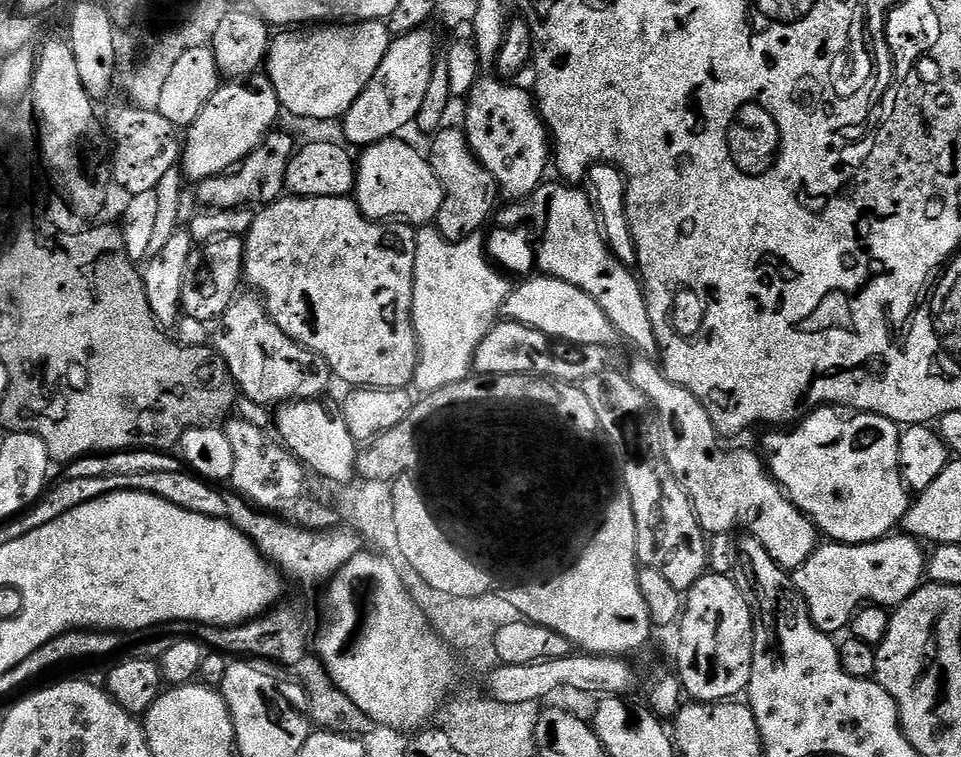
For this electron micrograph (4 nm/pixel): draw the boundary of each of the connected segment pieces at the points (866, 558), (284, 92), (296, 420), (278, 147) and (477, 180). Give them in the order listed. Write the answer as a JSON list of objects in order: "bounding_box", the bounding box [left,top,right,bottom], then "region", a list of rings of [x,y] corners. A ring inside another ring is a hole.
[{"bounding_box":[794,534,926,634],"region":[[[889,534],[887,536],[883,536],[881,540],[875,540],[869,544],[837,544],[835,542],[821,543],[819,547],[817,547],[816,551],[810,554],[810,558],[801,566],[801,568],[795,569],[794,572],[796,589],[800,591],[802,598],[806,602],[808,613],[814,622],[814,626],[823,632],[837,634],[836,632],[842,631],[843,628],[845,631],[845,629],[851,625],[853,616],[855,616],[856,613],[865,606],[875,606],[877,608],[887,608],[891,610],[898,607],[902,602],[906,602],[906,598],[913,596],[926,580],[926,552],[925,549],[922,550],[920,548],[923,548],[921,541],[908,534]]]},{"bounding_box":[266,20,394,120],"region":[[[383,20],[328,22],[303,30],[280,30],[271,37],[266,61],[266,78],[274,86],[280,107],[304,120],[332,120],[344,117],[358,94],[382,66],[394,36]]]},{"bounding_box":[276,399,358,486],"region":[[[323,399],[314,400],[293,400],[291,404],[285,404],[279,409],[276,416],[276,428],[280,431],[279,439],[285,448],[304,465],[305,469],[317,472],[320,476],[328,476],[336,483],[336,486],[351,485],[358,472],[356,454],[358,451],[358,441],[352,437],[350,430],[346,426],[343,415],[332,408],[324,405]]]},{"bounding_box":[195,130,294,212],"region":[[[281,130],[269,131],[262,143],[244,159],[223,176],[216,176],[213,180],[202,180],[195,185],[197,202],[204,210],[221,212],[222,210],[234,210],[235,208],[248,208],[255,206],[267,206],[281,199],[285,195],[286,170],[288,161],[294,155],[292,140]]]},{"bounding_box":[426,127,498,241],"region":[[[441,127],[431,137],[432,149],[427,149],[426,155],[432,161],[432,169],[438,182],[442,182],[444,191],[442,210],[438,210],[435,227],[439,228],[440,233],[448,240],[458,241],[477,235],[481,231],[480,227],[491,216],[493,219],[498,208],[498,189],[490,170],[486,170],[486,166],[482,166],[482,162],[478,162],[478,158],[473,154],[463,127],[448,127]]]}]

